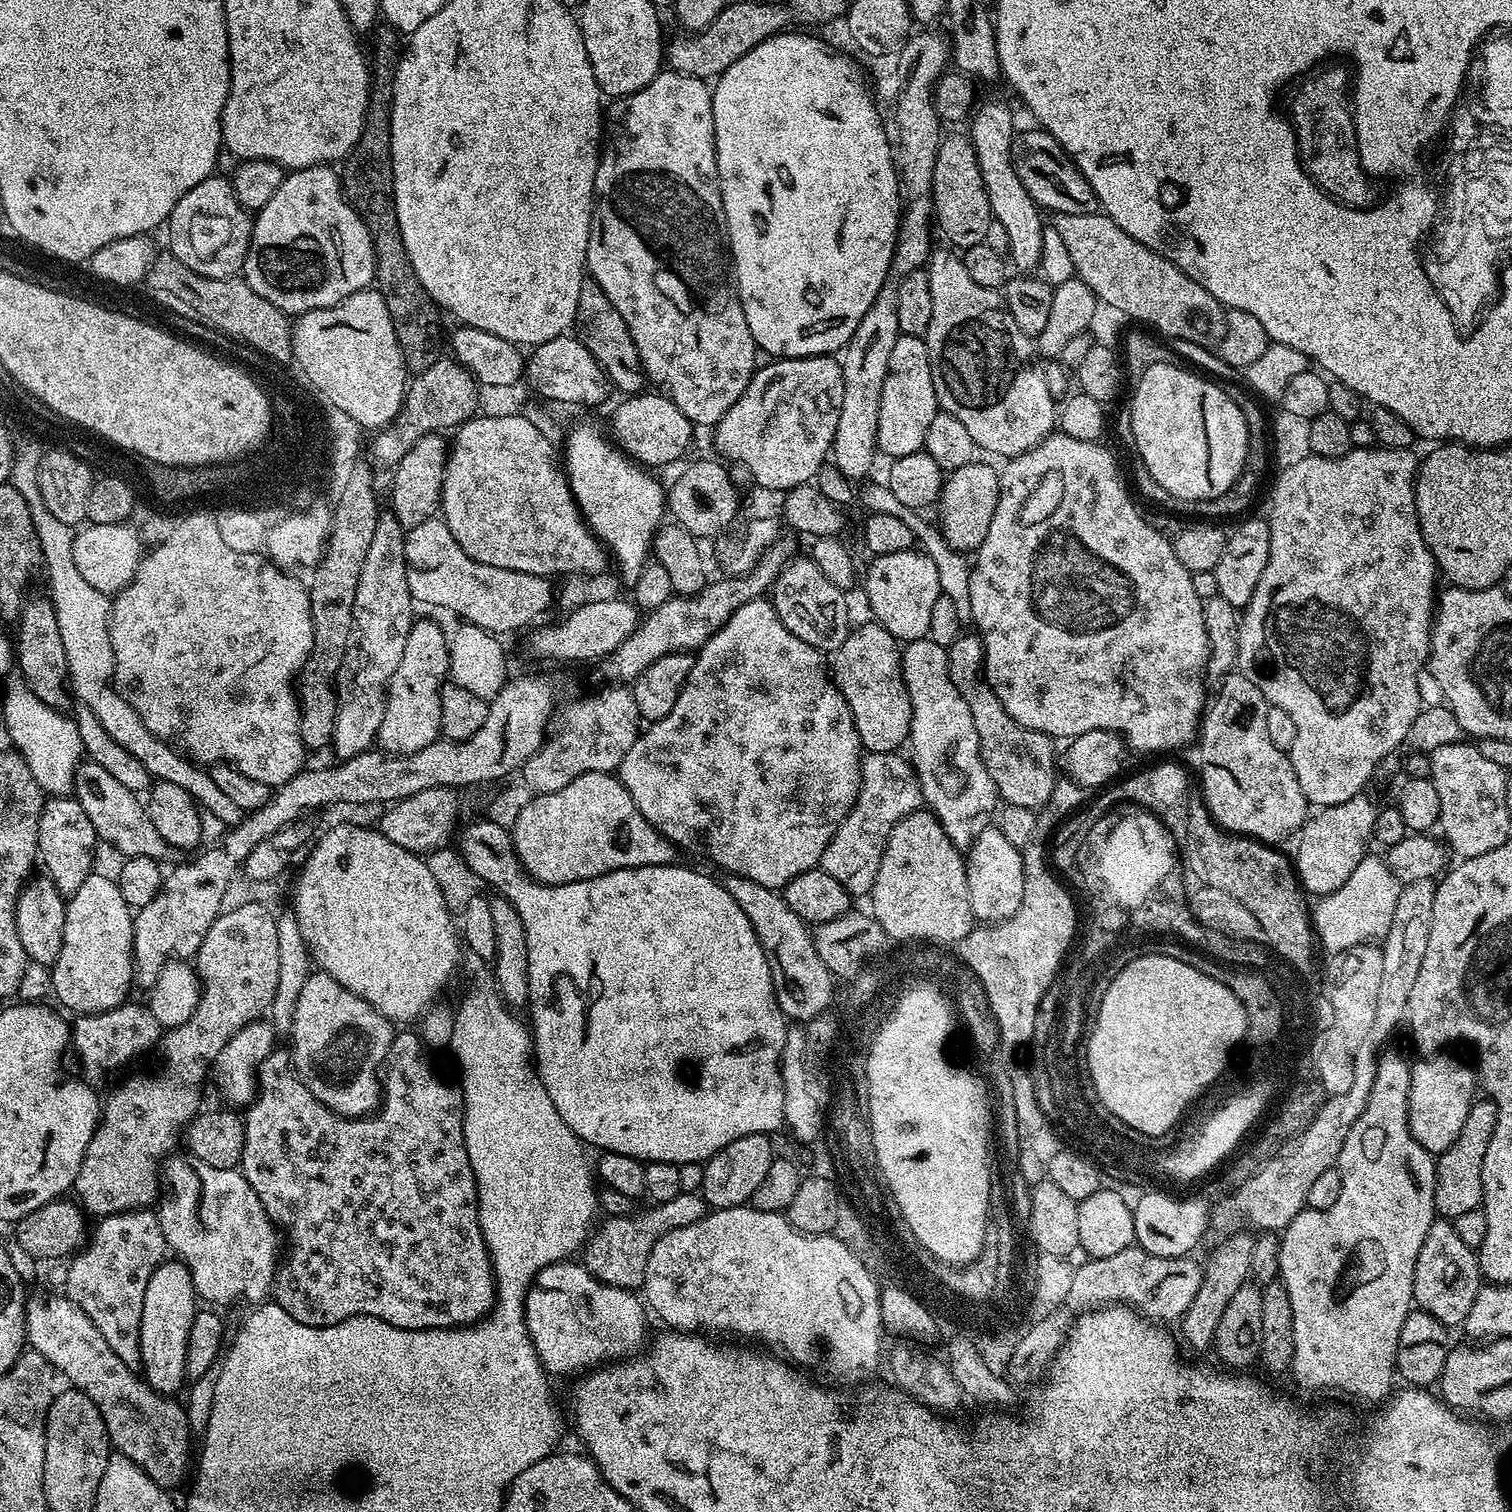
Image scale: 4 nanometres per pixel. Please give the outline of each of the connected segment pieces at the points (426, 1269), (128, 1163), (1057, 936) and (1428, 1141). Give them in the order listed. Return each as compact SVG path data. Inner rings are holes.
M397 1031L392 1037L388 1059L382 1064L382 1099L380 1107L367 1116L339 1116L331 1112L307 1086L301 1082L292 1067L291 1051L273 1050L262 1062L258 1073L258 1087L252 1103L242 1112L244 1124L244 1145L238 1165L240 1172L250 1182L258 1202L277 1229L286 1237L286 1255L276 1269L274 1281L274 1303L282 1306L290 1318L306 1326L334 1326L346 1318L373 1316L390 1322L406 1330L426 1330L427 1328L463 1328L477 1320L484 1319L492 1311L496 1302L496 1275L492 1273L492 1263L486 1242L482 1238L478 1218L478 1194L474 1170L466 1154L464 1141L464 1095L459 1083L452 1080L431 1060L429 1049L415 1031Z
M261 902L239 906L229 912L221 911L210 930L206 930L206 938L202 938L202 946L194 957L194 971L200 982L200 1001L194 1014L190 1014L182 1026L169 1028L161 1035L158 1053L164 1065L149 1076L130 1077L109 1094L108 1100L106 1096L103 1101L100 1123L96 1125L96 1133L86 1146L74 1185L75 1199L89 1217L117 1216L119 1212L144 1210L157 1203L161 1195L159 1192L162 1192L162 1176L158 1164L156 1168L156 1160L163 1161L177 1151L182 1130L201 1111L200 1087L204 1080L206 1084L209 1079L210 1062L218 1058L222 1046L226 1046L226 1042L230 1042L230 1038L234 1038L242 1026L261 1019L274 1002L278 987L279 933L277 917Z
M1067 778L1057 779L1050 798L1036 813L1034 838L1030 838L1028 845L1022 849L1022 906L1018 906L1018 910L1009 920L973 927L972 933L958 945L958 951L961 952L959 955L964 964L972 970L980 980L981 986L985 988L989 1010L995 1016L1000 1031L1000 1043L1004 1048L1031 1045L1038 1006L1048 988L1057 983L1058 973L1078 936L1077 901L1073 893L1071 896L1060 885L1061 877L1056 877L1048 869L1048 860L1044 857L1044 843L1047 842L1052 827L1063 816L1070 815L1072 811L1075 813L1085 803L1084 795L1085 789L1079 784Z
M1428 1054L1410 1068L1412 1081L1408 1087L1408 1129L1412 1137L1430 1153L1445 1152L1462 1134L1462 1126L1470 1114L1474 1097L1478 1092L1478 1077L1471 1067L1455 1064L1448 1054Z

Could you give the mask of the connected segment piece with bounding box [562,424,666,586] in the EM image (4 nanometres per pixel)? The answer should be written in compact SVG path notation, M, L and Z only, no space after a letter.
M576 424L572 429L570 427L567 429L562 440L562 463L564 471L568 474L572 498L578 506L580 515L588 523L588 529L599 538L600 543L610 553L621 582L625 586L636 584L644 565L649 563L652 540L666 516L665 485L660 485L652 477L655 475L649 469L637 464L631 456L621 452L606 435L605 429L603 432L596 424Z

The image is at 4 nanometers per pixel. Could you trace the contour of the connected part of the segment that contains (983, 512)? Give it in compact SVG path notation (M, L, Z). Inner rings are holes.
M980 463L958 466L958 470L947 473L944 489L940 491L940 532L956 552L975 553L986 538L986 530L990 530L990 521L998 506L1000 473L995 467L992 469L990 465Z

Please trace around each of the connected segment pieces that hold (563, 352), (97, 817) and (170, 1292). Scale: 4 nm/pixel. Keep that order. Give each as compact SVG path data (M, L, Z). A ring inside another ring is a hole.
M575 335L550 338L550 342L535 345L527 353L523 379L544 402L557 400L560 404L600 404L610 393L608 375Z
M81 763L76 770L72 783L74 799L86 810L86 818L94 822L94 830L101 841L104 840L112 848L121 852L121 857L145 856L157 862L164 862L174 849L168 845L154 830L154 822L150 822L145 805L111 772L100 764Z
M165 1259L146 1282L140 1319L140 1363L143 1379L160 1395L171 1397L186 1384L186 1354L191 1328L198 1311L198 1297L190 1270L181 1260ZM197 1304L197 1305L196 1305Z

